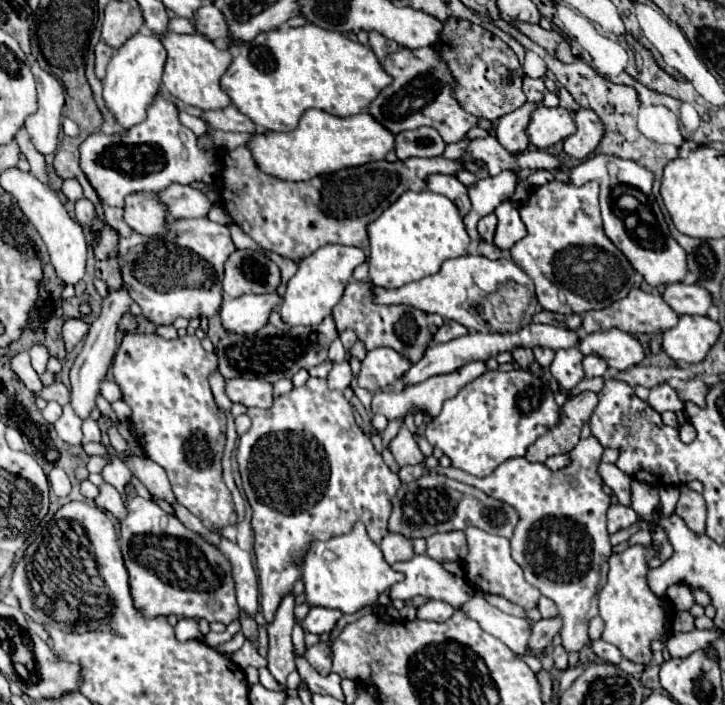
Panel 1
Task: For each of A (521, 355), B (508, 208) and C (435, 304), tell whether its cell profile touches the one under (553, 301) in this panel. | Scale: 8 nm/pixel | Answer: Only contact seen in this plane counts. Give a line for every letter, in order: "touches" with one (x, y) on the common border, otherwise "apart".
A: apart
B: touches (525, 227)
C: touches (529, 277)

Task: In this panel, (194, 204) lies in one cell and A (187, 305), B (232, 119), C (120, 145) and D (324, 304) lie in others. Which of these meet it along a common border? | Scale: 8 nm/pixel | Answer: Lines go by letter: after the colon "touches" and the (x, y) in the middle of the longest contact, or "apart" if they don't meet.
A: touches (189, 218)
B: apart
C: touches (175, 182)
D: apart

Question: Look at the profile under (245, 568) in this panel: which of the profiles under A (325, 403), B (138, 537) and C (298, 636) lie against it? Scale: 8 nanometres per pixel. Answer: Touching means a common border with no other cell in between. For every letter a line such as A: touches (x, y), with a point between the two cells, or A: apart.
A: touches (258, 587)
B: touches (231, 577)
C: apart

